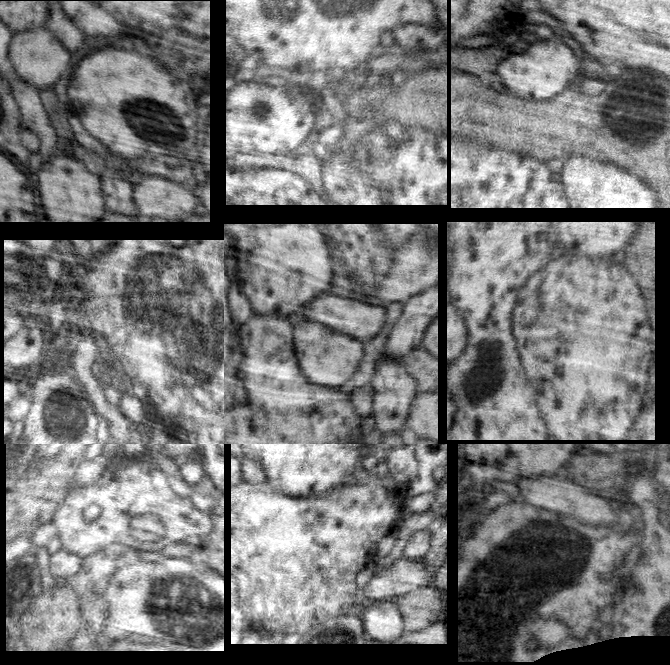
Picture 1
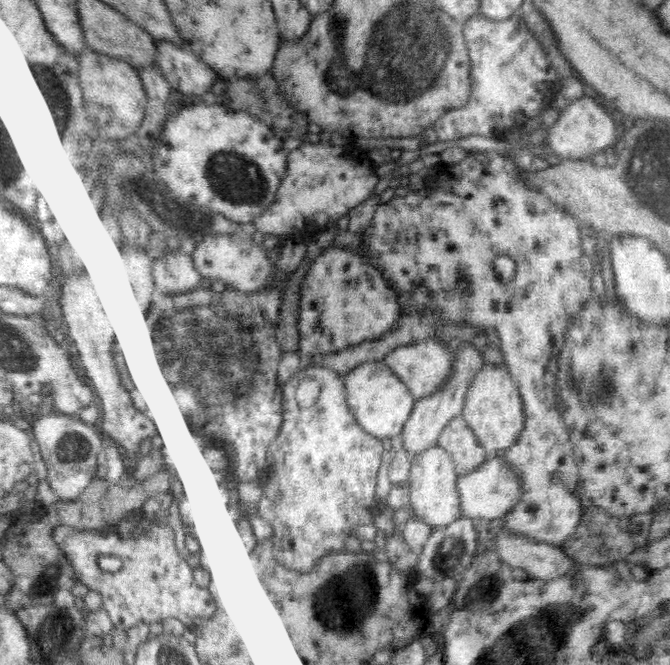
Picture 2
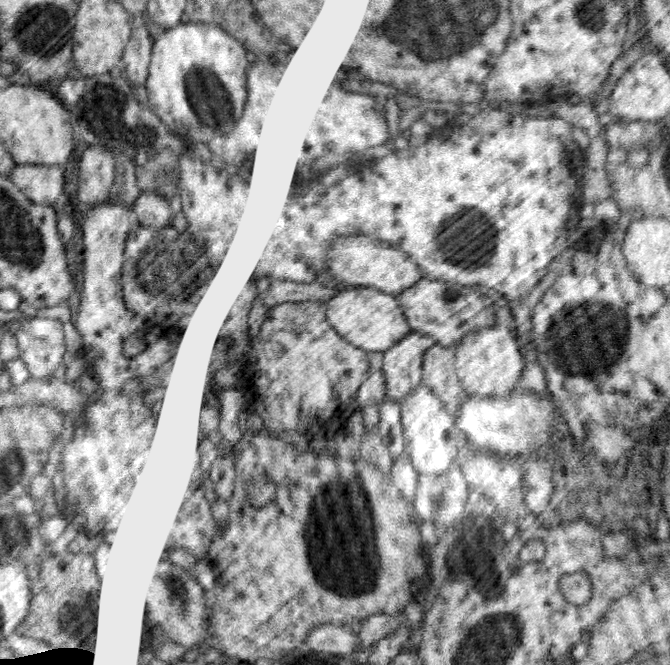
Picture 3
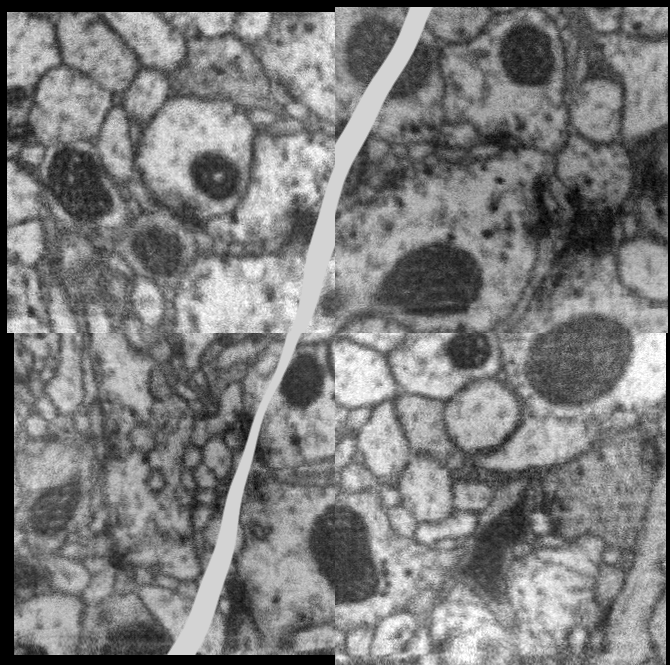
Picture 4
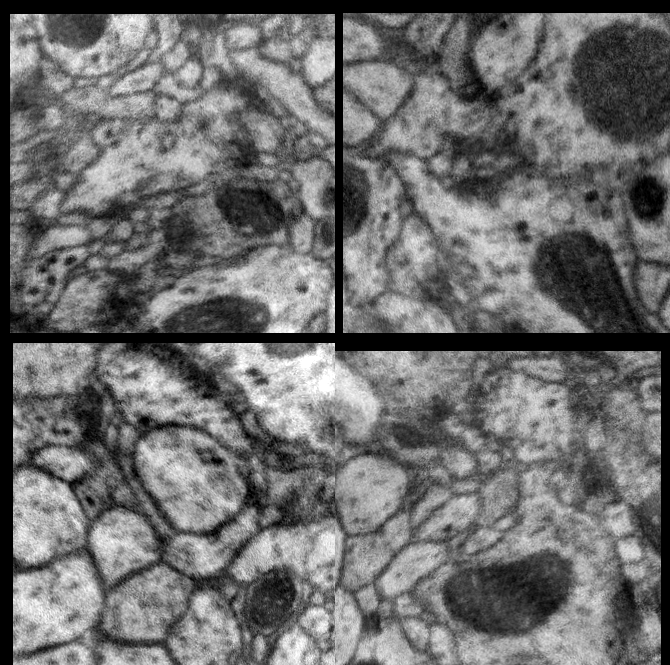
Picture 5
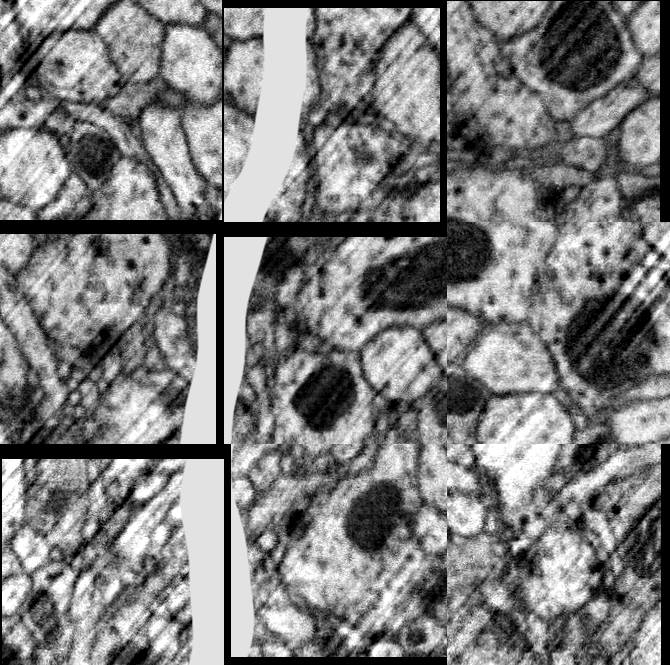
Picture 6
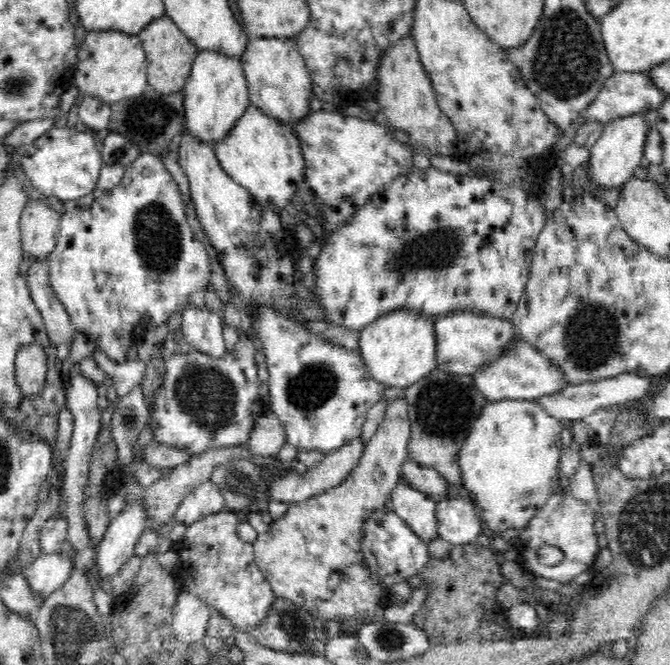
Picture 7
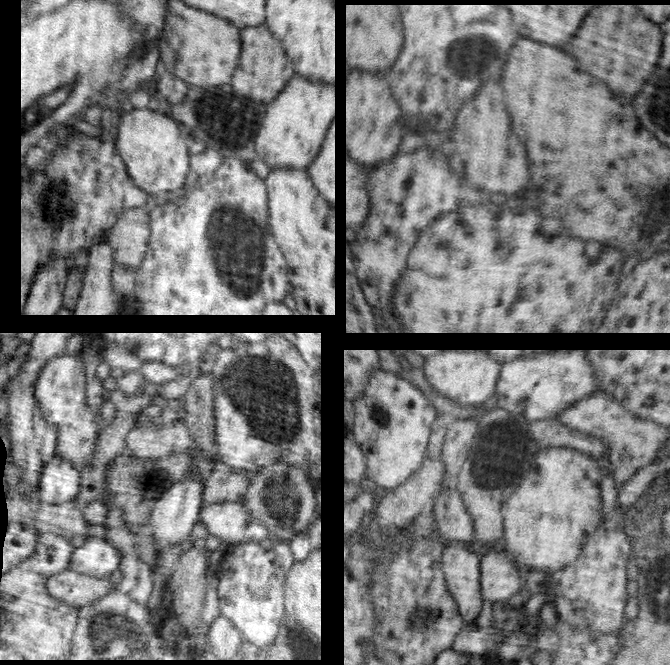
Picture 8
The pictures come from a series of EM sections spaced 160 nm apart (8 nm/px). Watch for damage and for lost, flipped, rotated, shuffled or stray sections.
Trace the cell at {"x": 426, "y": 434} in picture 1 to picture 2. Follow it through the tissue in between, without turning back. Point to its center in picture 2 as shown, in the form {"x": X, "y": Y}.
{"x": 492, "y": 491}

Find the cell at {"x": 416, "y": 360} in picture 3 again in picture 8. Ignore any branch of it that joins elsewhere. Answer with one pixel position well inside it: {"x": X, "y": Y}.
{"x": 462, "y": 570}

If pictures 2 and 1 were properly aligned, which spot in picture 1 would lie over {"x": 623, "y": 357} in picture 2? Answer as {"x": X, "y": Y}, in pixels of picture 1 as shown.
{"x": 566, "y": 274}

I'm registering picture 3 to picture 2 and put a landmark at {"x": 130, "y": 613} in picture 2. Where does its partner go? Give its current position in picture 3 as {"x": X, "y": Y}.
{"x": 87, "y": 527}

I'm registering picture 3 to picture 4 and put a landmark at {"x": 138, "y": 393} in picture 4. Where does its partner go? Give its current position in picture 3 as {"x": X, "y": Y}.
{"x": 123, "y": 337}

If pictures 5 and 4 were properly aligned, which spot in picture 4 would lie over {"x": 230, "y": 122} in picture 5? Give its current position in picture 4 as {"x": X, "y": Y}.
{"x": 147, "y": 503}

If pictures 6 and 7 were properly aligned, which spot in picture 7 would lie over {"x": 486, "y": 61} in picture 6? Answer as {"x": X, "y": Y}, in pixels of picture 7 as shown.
{"x": 476, "y": 61}

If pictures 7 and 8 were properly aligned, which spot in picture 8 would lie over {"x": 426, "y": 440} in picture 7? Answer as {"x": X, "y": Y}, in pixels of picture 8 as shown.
{"x": 479, "y": 483}

